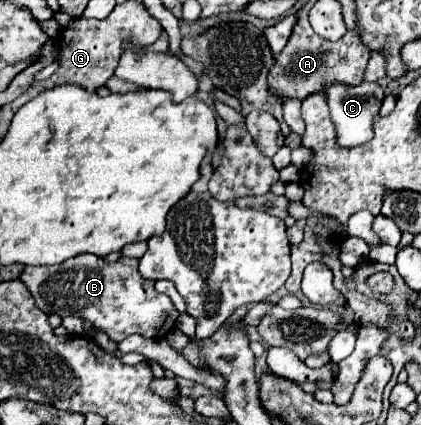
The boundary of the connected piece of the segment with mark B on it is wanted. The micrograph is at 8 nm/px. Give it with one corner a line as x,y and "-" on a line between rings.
78,254
56,266
24,266
20,280
32,292
42,312
54,312
62,318
80,316
102,328
114,342
122,342
130,334
162,338
174,328
180,316
172,300
166,294
158,294
152,280
140,276
136,258
106,262
94,254

